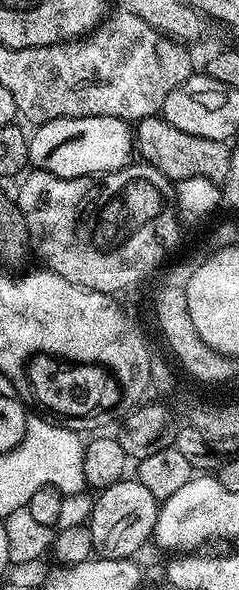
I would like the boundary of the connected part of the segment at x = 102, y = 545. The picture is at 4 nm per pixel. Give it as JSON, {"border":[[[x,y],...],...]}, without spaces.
{"border":[[[124,479],[113,483],[98,494],[95,506],[91,509],[89,528],[92,535],[92,547],[100,558],[125,560],[134,558],[135,552],[146,541],[152,540],[160,502],[137,479]]]}

